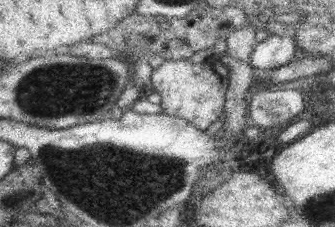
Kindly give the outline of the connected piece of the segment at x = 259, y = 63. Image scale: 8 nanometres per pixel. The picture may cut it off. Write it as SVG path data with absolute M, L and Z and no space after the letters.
M292 32L283 34L283 36L269 34L256 44L248 62L251 67L258 69L256 75L262 75L265 70L285 65L289 59L292 59L295 49L295 37Z

